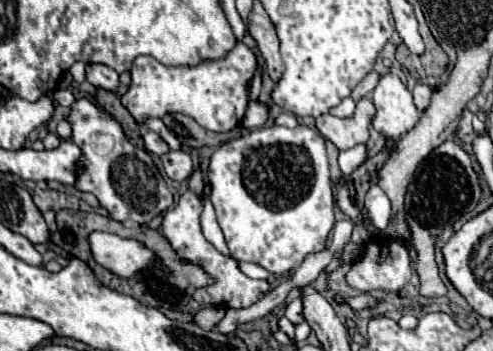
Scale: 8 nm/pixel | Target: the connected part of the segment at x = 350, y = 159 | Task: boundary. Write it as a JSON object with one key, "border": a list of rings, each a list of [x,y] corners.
{"border":[[[354,146],[354,148],[350,148],[350,150],[344,150],[344,152],[340,152],[340,156],[338,156],[338,166],[340,166],[340,170],[346,174],[346,176],[350,176],[362,162],[366,160],[366,146]]]}

